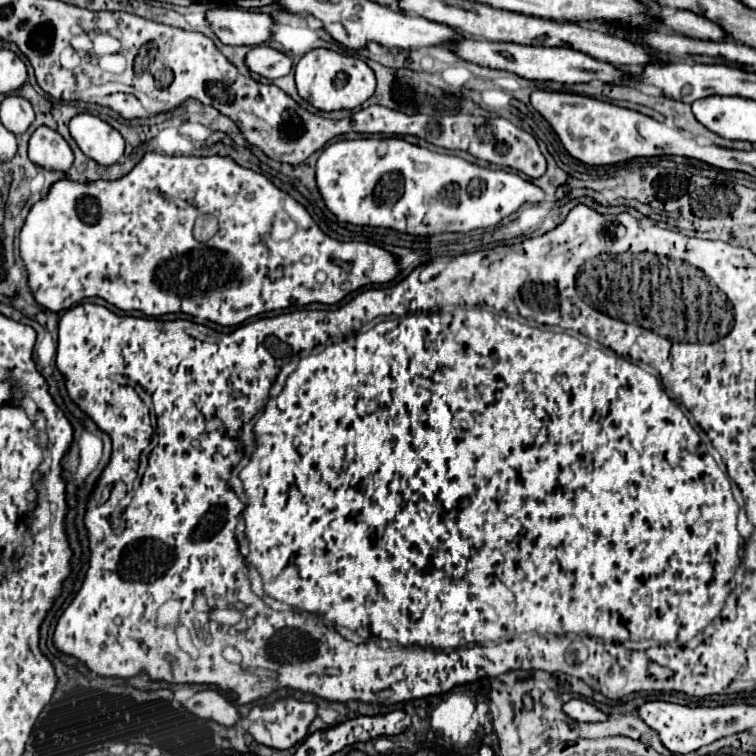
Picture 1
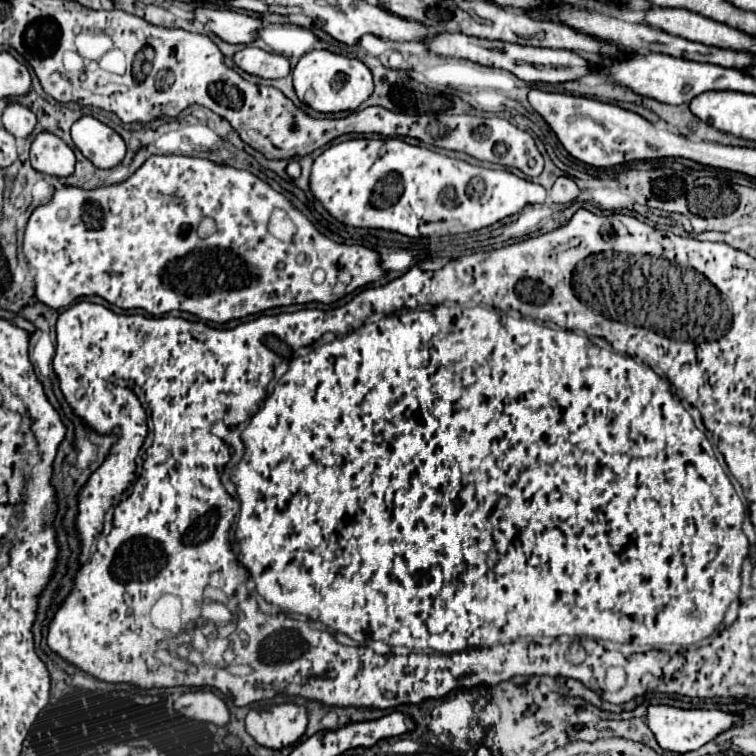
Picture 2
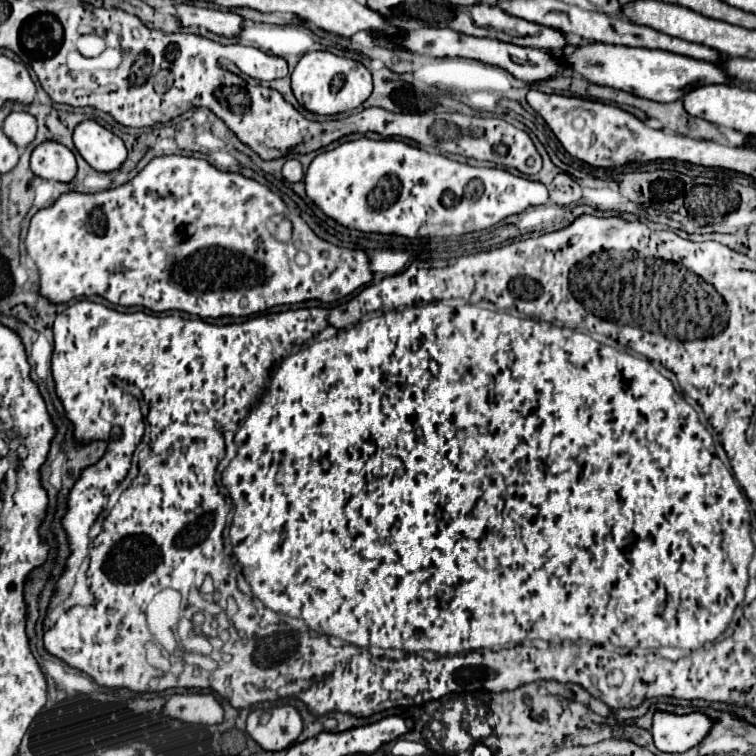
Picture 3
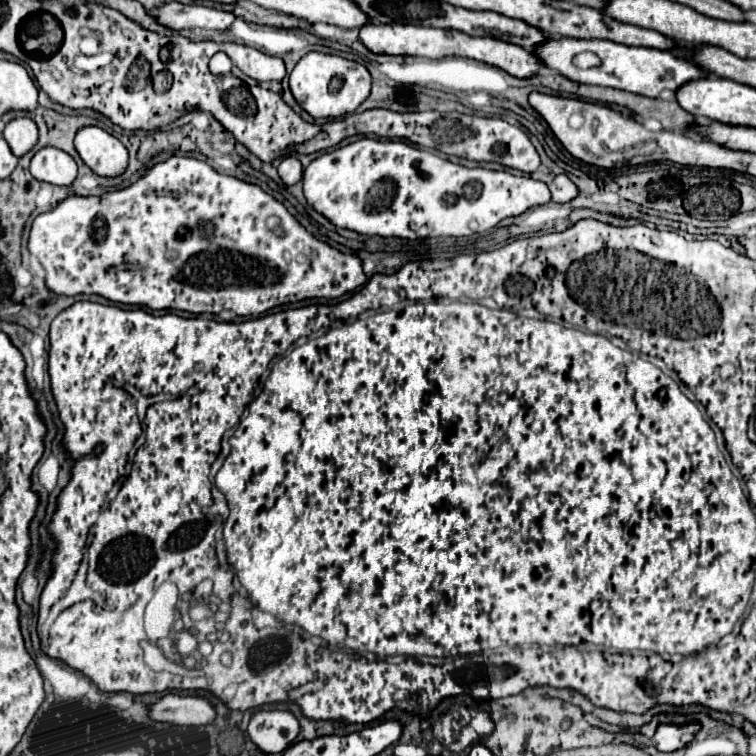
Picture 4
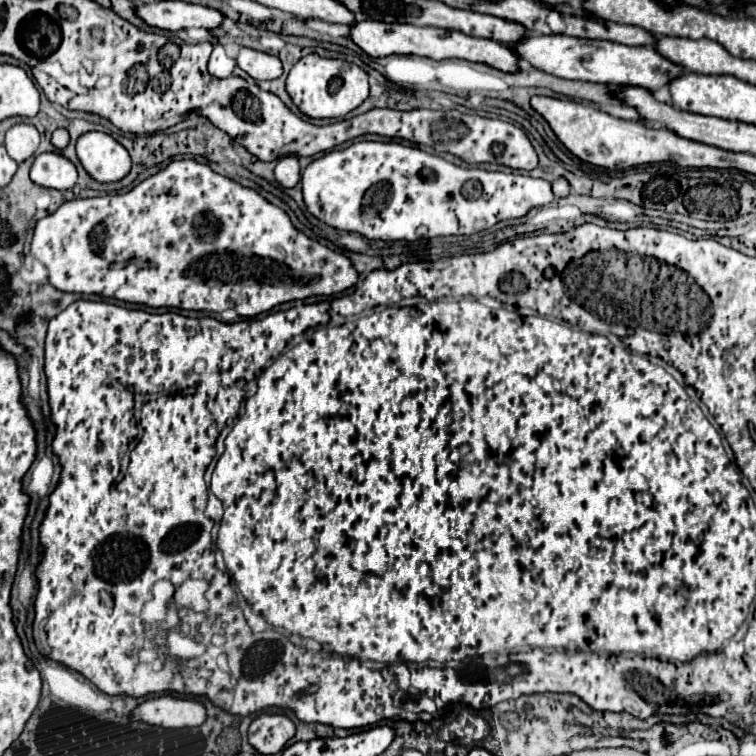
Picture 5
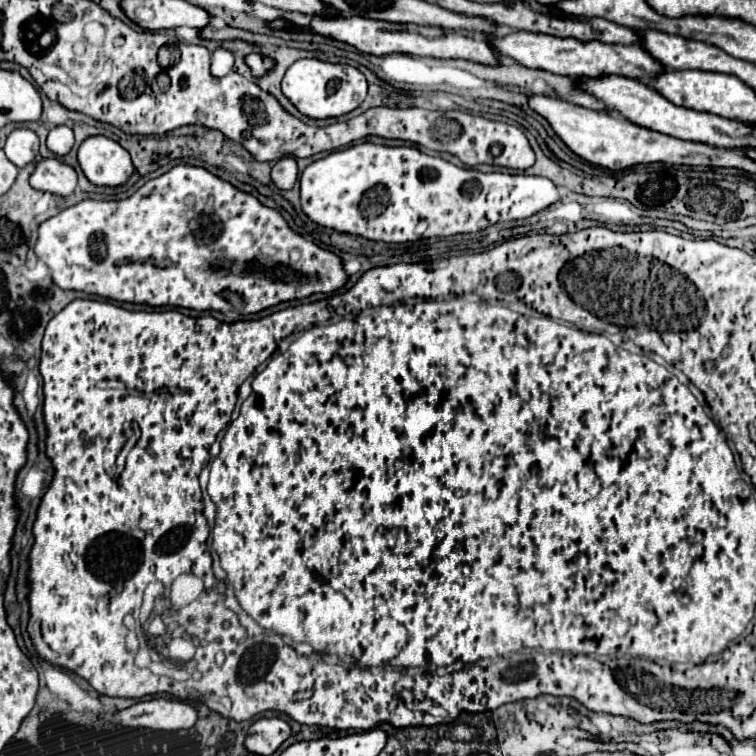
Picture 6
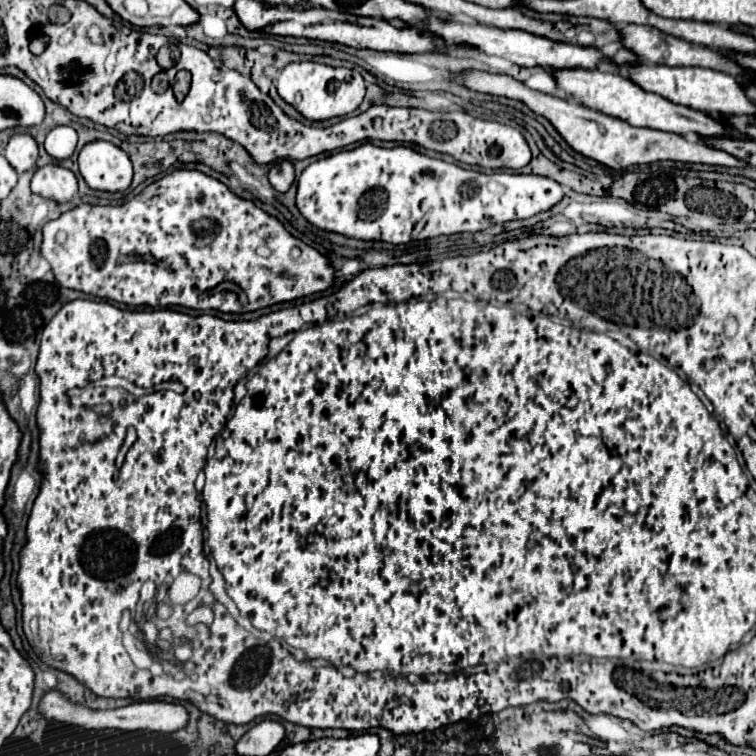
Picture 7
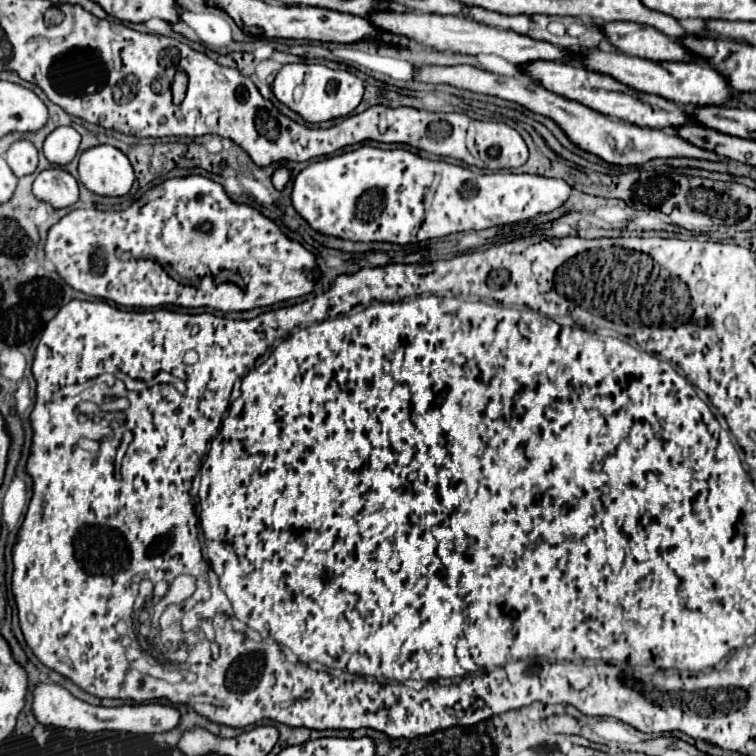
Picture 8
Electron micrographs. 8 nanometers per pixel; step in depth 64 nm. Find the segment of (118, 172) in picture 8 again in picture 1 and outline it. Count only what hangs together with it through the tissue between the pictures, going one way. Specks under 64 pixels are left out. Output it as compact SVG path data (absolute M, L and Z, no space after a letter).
M76 114L70 120L70 134L80 150L102 166L112 166L124 154L124 138L108 122L92 114Z

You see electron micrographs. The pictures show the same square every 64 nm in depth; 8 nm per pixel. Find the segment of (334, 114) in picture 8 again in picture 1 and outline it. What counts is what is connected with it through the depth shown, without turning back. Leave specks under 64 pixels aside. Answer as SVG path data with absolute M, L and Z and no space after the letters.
M316 48L310 50L308 54L304 54L300 58L300 62L294 68L296 72L296 88L298 94L310 102L314 108L330 112L330 110L354 110L358 108L362 102L366 102L376 88L376 78L372 68L358 60L358 58L350 58L350 56L342 56L338 52L326 50L326 48Z

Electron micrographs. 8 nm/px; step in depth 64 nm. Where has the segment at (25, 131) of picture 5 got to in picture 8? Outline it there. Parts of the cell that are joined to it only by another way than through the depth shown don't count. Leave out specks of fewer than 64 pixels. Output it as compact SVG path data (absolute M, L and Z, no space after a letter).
M16 140L8 152L4 154L8 166L12 168L12 172L20 178L26 174L32 174L38 166L38 150L30 140Z

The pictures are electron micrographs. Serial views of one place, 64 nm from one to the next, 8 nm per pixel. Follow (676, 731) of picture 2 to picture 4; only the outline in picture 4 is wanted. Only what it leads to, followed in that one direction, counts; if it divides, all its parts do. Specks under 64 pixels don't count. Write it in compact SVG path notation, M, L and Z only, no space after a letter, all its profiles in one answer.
M692 720L686 724L658 724L656 734L654 734L656 748L660 752L682 750L686 746L686 742L682 742L682 736L690 734L694 738L700 732L700 728L702 728L702 724L698 720Z

